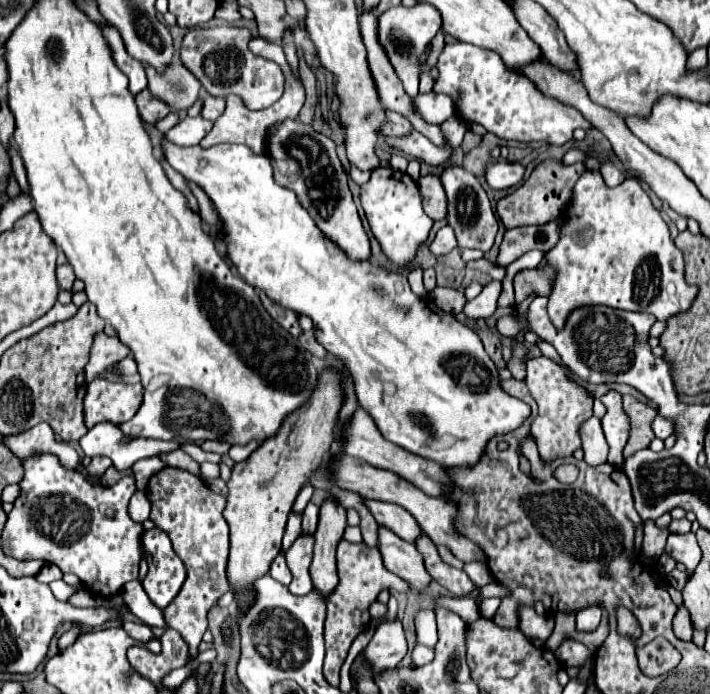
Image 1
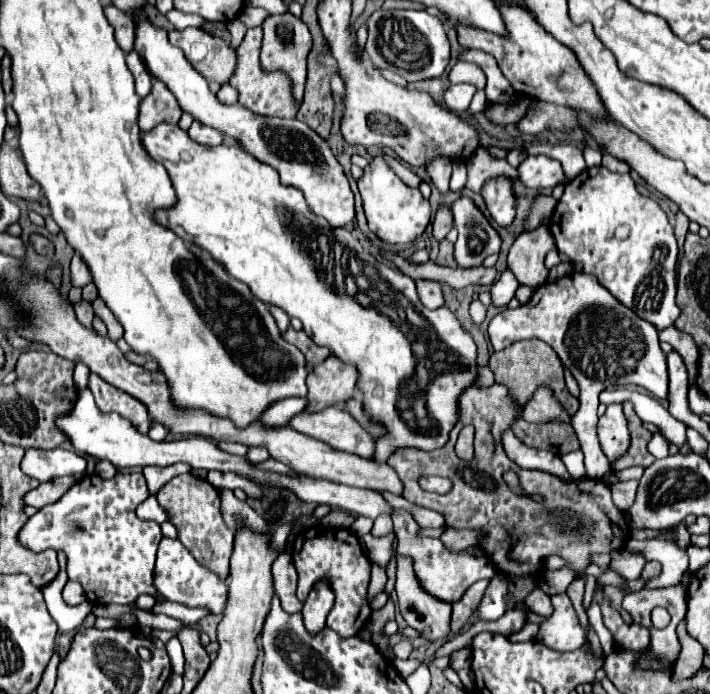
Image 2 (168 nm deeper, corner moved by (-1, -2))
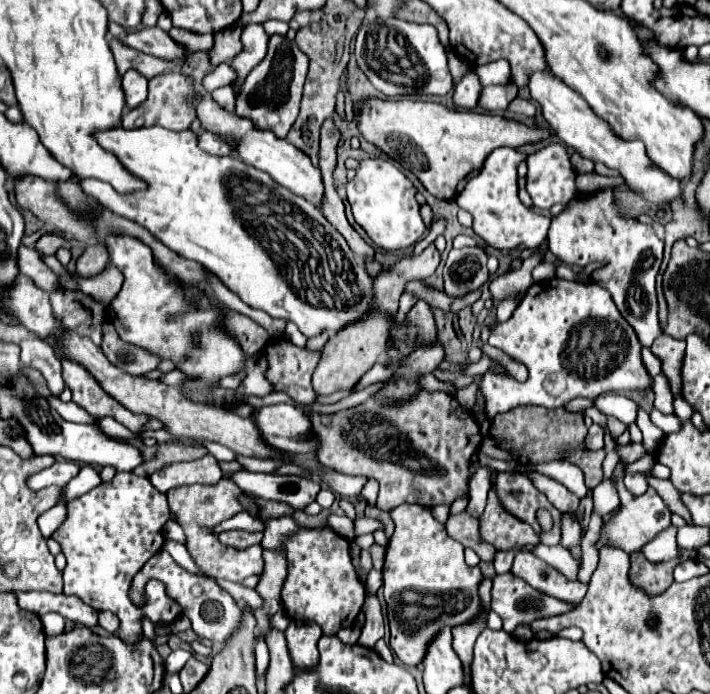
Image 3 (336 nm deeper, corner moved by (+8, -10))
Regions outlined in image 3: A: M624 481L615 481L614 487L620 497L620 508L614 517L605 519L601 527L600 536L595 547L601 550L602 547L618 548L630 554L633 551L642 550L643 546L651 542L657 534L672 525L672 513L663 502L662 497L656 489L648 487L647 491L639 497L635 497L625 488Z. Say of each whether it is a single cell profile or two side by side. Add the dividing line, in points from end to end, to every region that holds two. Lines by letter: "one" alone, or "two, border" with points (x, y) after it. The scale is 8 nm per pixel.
A: one

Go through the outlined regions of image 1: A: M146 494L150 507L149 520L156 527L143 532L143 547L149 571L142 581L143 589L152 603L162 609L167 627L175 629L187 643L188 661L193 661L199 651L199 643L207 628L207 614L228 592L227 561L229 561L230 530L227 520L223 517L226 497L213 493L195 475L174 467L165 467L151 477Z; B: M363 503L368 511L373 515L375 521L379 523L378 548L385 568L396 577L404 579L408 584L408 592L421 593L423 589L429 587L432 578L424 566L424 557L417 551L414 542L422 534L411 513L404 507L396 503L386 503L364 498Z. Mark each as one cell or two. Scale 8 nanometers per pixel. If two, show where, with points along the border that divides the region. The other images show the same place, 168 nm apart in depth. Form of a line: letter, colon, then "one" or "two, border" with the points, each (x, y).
A: two, border (156, 527), (166, 534), (174, 552), (186, 568), (185, 579), (177, 594), (162, 609)
B: two, border (380, 527), (389, 528), (398, 536), (413, 543)

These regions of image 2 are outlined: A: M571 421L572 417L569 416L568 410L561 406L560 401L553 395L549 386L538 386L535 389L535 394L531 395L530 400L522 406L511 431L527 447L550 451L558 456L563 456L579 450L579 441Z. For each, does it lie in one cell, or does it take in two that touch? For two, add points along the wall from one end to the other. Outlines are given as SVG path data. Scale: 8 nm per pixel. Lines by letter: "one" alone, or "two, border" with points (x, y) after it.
A: two, border (521, 411), (521, 415), (529, 422), (540, 423), (556, 420), (570, 424)

